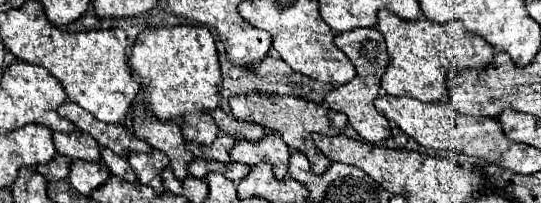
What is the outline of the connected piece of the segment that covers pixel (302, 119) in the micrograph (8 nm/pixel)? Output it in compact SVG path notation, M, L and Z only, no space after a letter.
M268 94L232 96L230 98L230 108L232 108L232 116L236 116L236 120L260 124L270 132L278 132L284 142L286 142L286 134L288 134L288 140L290 140L288 144L292 148L298 146L300 130L304 126L308 128L308 132L320 132L320 134L330 134L332 132L332 120L330 120L326 108L322 108L314 102L306 102L302 98L294 98L294 96L268 96Z

